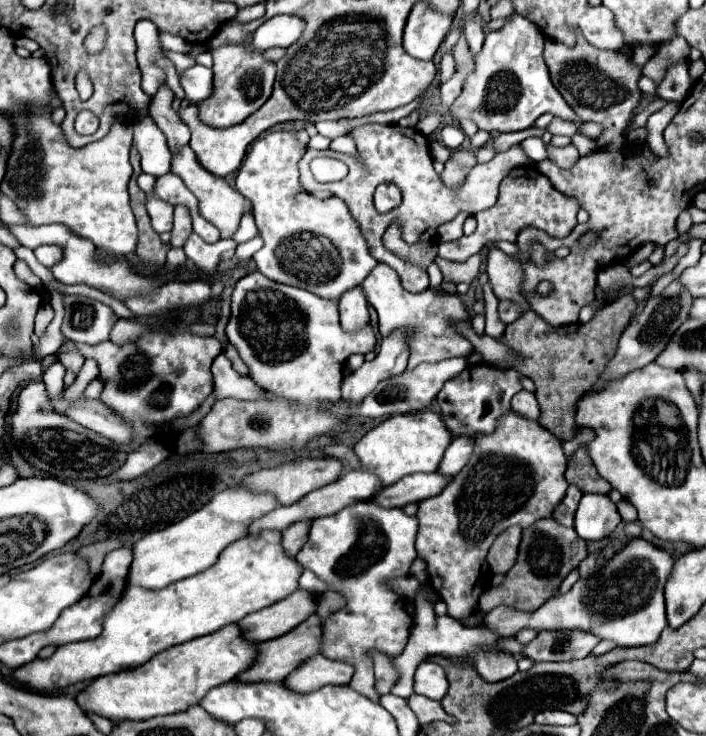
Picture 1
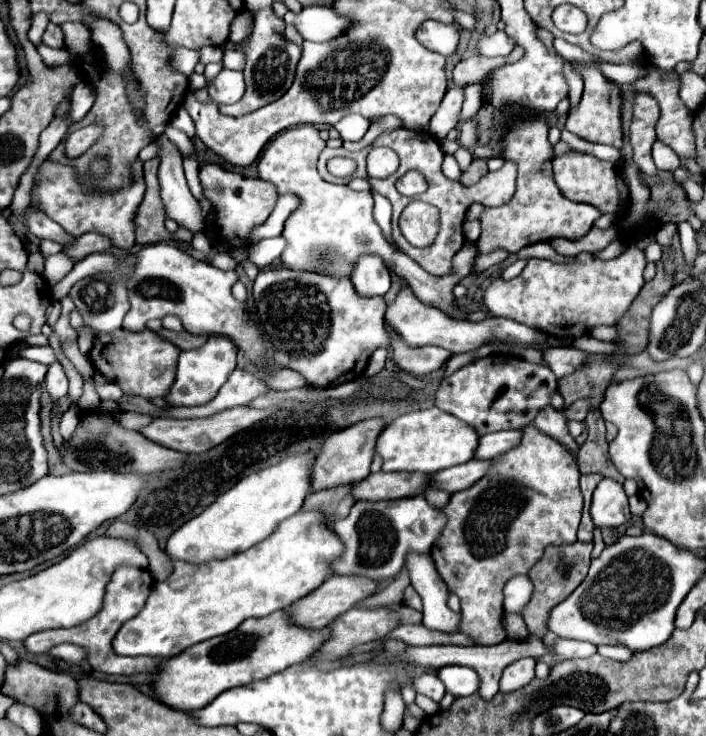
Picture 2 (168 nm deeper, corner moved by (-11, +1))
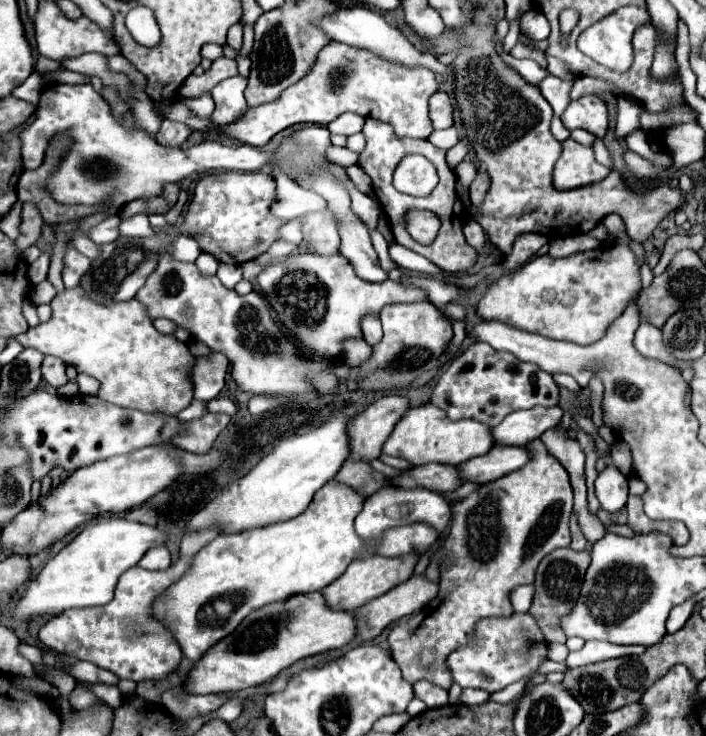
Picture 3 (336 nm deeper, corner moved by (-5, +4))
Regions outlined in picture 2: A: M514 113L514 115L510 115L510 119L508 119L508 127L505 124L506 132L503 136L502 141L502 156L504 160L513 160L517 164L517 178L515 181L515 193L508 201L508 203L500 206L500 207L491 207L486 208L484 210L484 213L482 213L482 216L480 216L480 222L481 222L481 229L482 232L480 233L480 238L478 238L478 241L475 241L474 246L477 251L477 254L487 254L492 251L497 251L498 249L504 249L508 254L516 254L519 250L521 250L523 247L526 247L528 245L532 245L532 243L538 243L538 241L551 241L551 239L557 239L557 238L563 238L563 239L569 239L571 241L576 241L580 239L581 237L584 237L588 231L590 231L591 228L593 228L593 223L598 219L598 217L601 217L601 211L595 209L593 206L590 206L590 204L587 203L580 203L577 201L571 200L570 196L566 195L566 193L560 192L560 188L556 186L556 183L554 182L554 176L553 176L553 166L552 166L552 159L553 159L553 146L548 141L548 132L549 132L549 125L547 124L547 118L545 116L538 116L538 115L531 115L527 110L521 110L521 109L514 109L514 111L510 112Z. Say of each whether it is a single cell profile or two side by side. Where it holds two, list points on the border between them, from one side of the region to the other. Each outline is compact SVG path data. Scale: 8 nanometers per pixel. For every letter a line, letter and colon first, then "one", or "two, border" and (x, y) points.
A: one

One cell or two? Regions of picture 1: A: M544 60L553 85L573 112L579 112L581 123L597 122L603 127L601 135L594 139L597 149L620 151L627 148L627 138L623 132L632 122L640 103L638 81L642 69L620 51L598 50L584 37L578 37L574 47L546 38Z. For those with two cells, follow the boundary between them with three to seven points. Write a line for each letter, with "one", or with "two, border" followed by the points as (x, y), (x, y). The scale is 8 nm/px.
A: one

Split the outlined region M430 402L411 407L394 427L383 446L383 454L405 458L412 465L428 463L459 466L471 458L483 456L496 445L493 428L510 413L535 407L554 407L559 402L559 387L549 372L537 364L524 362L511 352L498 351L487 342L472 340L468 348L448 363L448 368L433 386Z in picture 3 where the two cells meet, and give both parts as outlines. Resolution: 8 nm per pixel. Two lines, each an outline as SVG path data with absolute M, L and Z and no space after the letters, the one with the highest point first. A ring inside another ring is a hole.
M472 340L462 354L449 361L430 397L430 402L446 412L450 420L478 420L493 429L518 410L557 406L559 387L552 375L537 364L520 361L511 352L495 350L487 342Z
M427 402L407 410L386 440L383 454L405 458L415 466L428 463L459 466L471 458L483 456L494 445L496 441L491 426L478 420L450 420L446 412Z

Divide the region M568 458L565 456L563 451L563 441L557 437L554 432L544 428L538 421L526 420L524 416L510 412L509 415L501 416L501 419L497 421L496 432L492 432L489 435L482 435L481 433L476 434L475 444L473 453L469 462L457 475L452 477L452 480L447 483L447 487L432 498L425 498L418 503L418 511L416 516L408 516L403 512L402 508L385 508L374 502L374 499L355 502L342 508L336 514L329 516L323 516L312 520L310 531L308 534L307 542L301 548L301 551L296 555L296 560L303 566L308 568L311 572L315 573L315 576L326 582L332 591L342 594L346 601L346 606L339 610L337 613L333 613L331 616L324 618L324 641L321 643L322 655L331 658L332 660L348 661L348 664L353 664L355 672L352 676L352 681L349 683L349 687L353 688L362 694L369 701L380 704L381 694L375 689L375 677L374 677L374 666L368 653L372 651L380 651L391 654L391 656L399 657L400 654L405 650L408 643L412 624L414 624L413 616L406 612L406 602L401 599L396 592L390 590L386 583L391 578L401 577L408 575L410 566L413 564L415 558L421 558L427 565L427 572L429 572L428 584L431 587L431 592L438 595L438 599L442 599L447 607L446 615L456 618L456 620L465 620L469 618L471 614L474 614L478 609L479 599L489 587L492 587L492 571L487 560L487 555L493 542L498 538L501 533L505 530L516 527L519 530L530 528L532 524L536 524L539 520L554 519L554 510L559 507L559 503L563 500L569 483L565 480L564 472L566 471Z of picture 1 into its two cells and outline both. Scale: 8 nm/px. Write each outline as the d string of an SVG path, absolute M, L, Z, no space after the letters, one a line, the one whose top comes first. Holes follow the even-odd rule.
M510 412L509 415L501 416L501 419L497 421L496 432L492 432L489 435L476 434L473 453L469 462L457 475L452 477L452 480L447 483L447 487L432 498L425 498L418 503L418 511L416 513L418 521L418 531L416 537L416 552L419 558L425 561L427 565L427 572L429 572L428 584L431 587L431 592L438 595L438 599L442 599L447 607L446 615L456 618L456 620L465 620L469 618L471 614L474 614L478 609L479 599L489 587L492 587L492 571L487 560L487 555L493 542L498 538L505 530L516 527L519 530L530 528L532 524L536 524L539 520L554 519L554 510L559 507L559 503L563 500L569 483L565 480L564 472L566 471L568 458L563 451L563 441L557 437L554 432L544 428L538 421L526 420L524 416Z
M374 499L355 502L353 504L347 505L347 507L342 508L336 514L331 514L329 516L323 516L322 518L317 518L312 520L310 531L308 534L307 542L301 548L301 551L296 555L296 560L303 566L303 568L308 568L311 572L315 573L315 576L326 582L332 591L337 591L337 593L342 594L344 600L346 601L346 606L339 610L337 613L333 613L331 616L324 618L324 641L321 643L322 655L331 658L332 660L348 661L348 664L353 664L355 672L352 676L352 681L349 683L349 687L353 688L362 694L369 701L373 703L380 704L381 694L375 689L375 677L374 677L374 666L370 659L368 653L372 651L380 651L391 654L391 656L399 657L400 654L405 650L408 643L410 631L412 624L414 624L413 616L406 612L406 602L401 599L396 592L390 590L386 583L391 578L401 577L408 575L410 566L413 564L415 558L418 558L416 552L416 537L418 531L418 521L416 516L408 516L403 512L402 508L385 508L374 502Z

